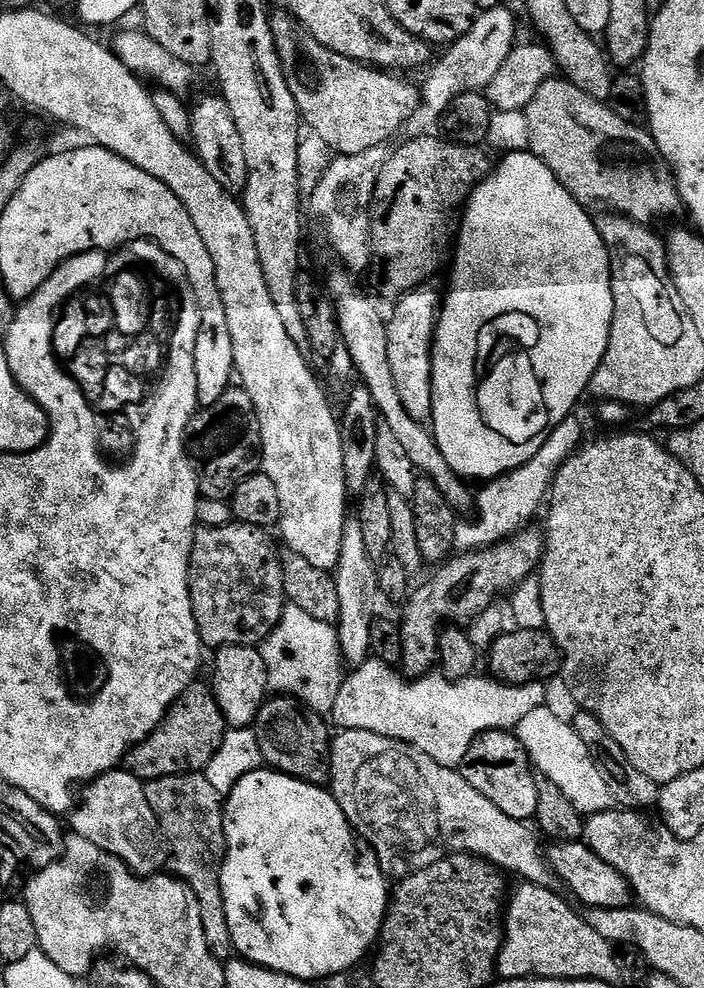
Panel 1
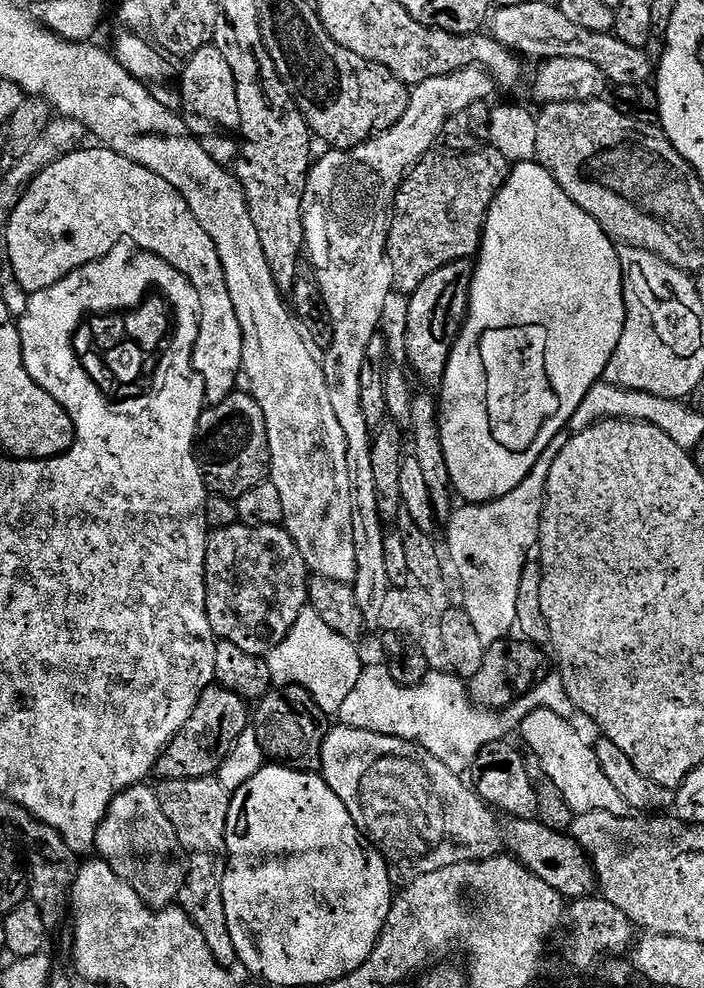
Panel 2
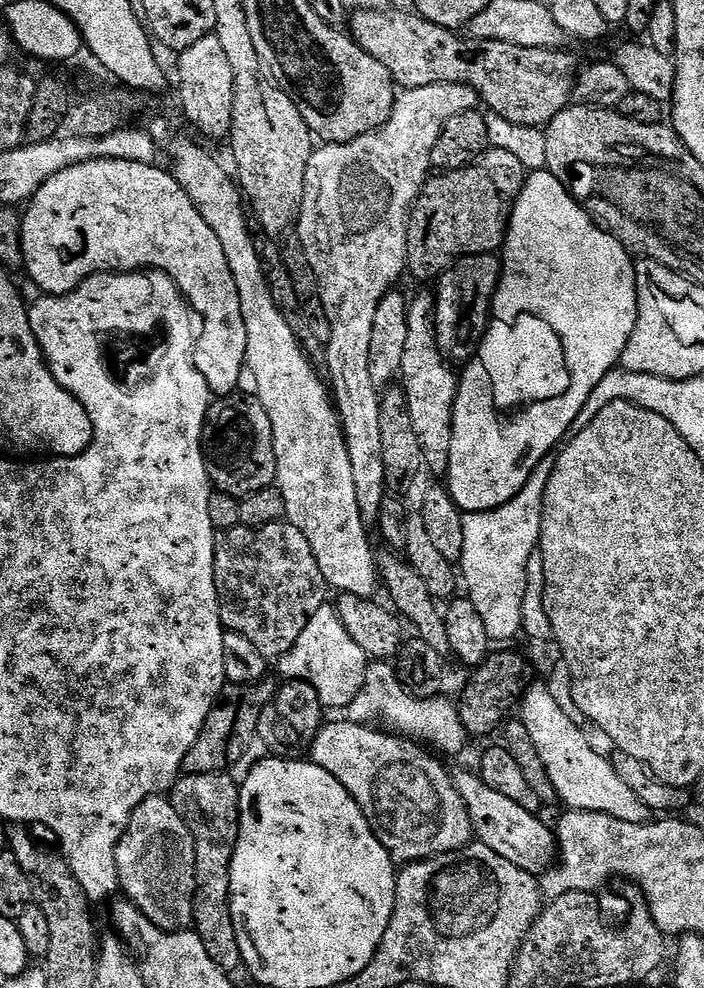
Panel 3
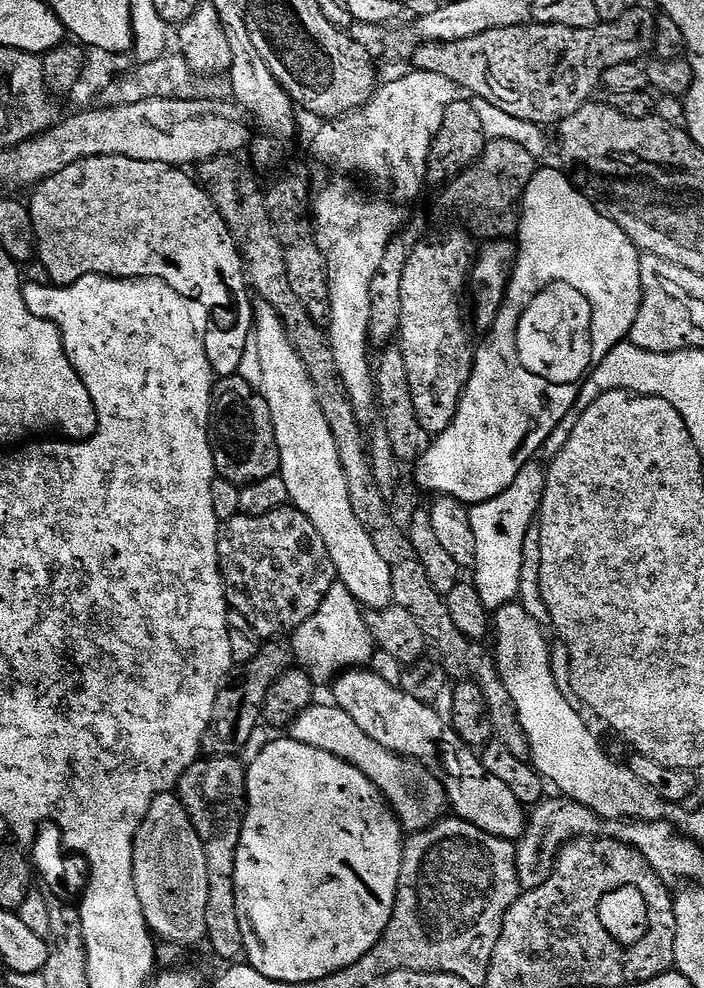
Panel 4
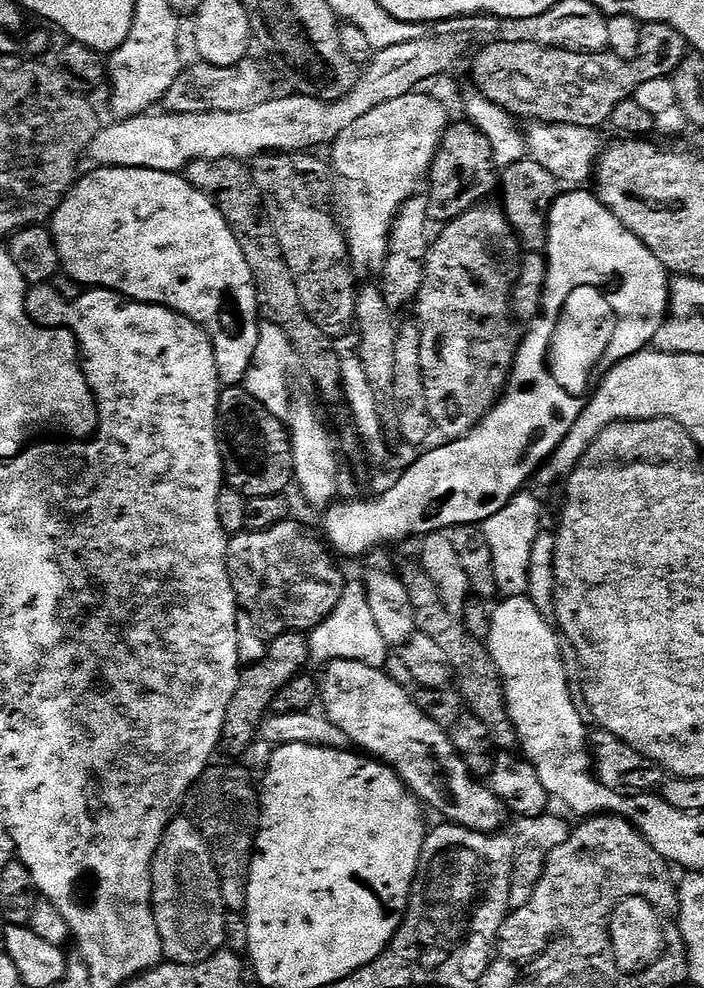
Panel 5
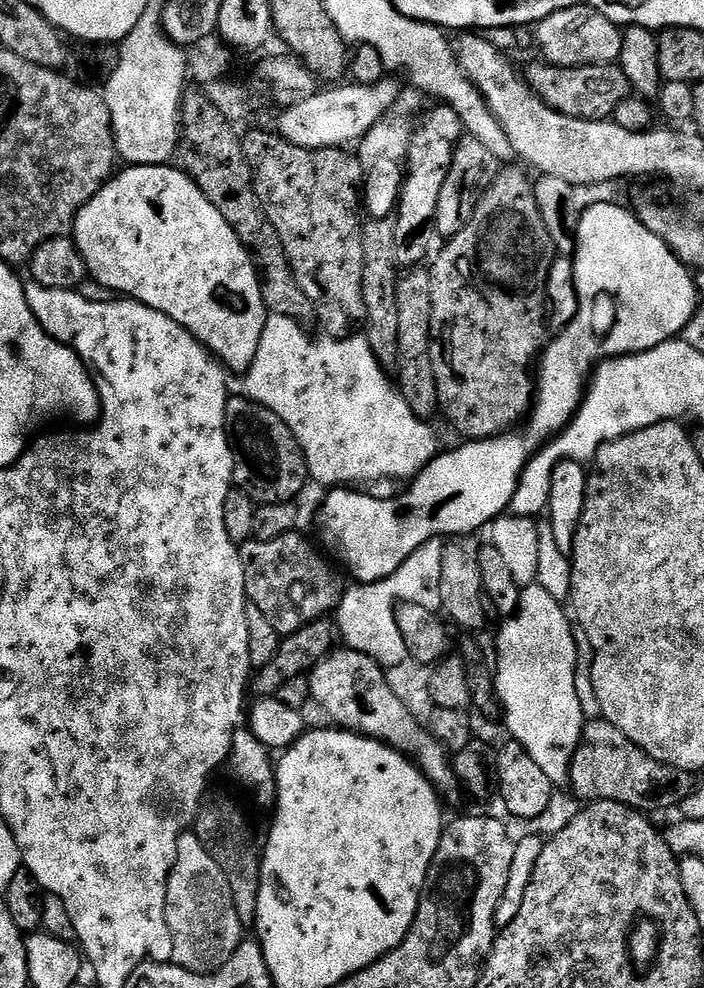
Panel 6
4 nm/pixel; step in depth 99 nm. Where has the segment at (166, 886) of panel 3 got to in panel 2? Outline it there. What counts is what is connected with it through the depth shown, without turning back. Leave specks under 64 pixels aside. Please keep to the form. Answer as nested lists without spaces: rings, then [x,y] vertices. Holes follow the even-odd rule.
[[[147,783],[135,784],[118,793],[108,807],[107,818],[98,826],[94,848],[99,859],[105,860],[110,870],[129,884],[149,908],[171,908],[179,901],[186,883],[186,864],[176,857],[176,852],[181,851],[178,834],[174,826],[170,826],[170,818],[162,814],[155,787]]]

